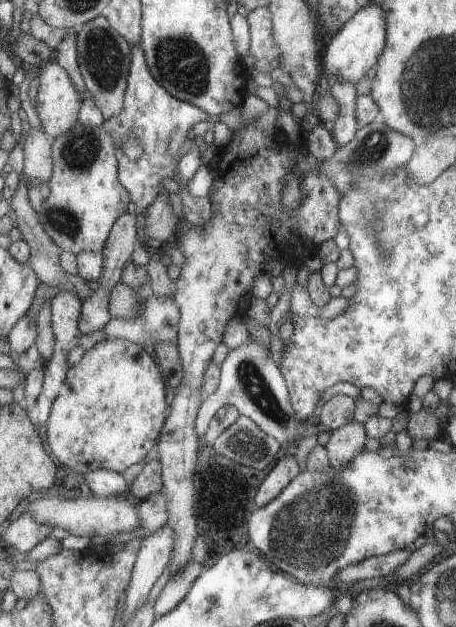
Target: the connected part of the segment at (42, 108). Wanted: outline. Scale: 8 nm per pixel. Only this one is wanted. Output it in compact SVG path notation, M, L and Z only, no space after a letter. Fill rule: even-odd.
M54 60L42 63L39 77L35 110L42 129L53 140L77 124L84 102L66 70Z

